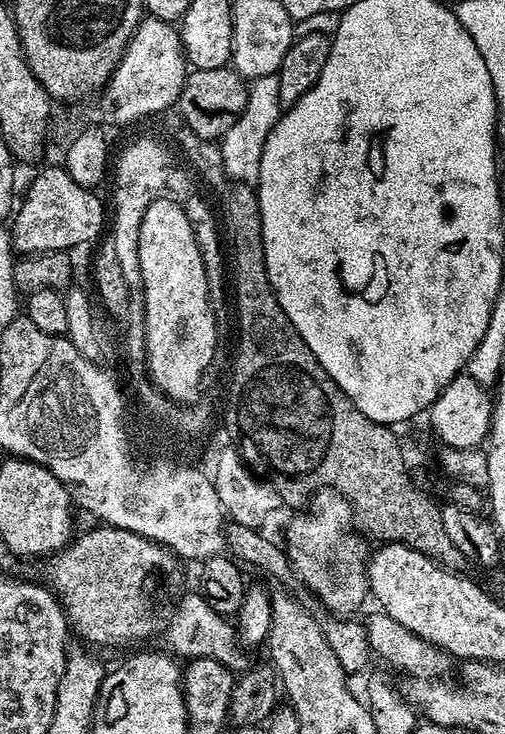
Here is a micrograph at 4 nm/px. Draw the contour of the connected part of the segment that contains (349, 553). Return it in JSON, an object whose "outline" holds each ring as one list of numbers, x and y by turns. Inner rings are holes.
{"outline":[[325,490,312,497,307,511,293,516,296,517,288,528,286,551,301,585,320,599,334,617,342,618,350,615,370,596,369,541,354,527,352,505,337,492],[304,514,305,516,300,516]]}

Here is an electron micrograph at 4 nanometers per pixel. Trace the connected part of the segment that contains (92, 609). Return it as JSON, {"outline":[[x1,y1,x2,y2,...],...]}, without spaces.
{"outline":[[100,524,84,530,84,534,80,533,72,540,69,541,69,544,64,549,61,549,51,560,52,562,52,571,49,572,48,576,50,582,48,581,49,587,53,592,53,595,56,596,58,601,61,604,61,607,65,611,65,616,68,620,69,627,73,632,73,635,76,635,88,642,94,644,104,644,106,646,110,644,126,644,128,642,134,642,142,638,148,637,150,634,154,633,158,626,158,612,150,612,150,600,148,600,148,594,152,592,154,586,162,586,174,584,180,578,180,564,179,559,168,549,162,546,159,543,154,543,147,538,141,537,135,533,127,531,125,528,118,528,112,525]]}

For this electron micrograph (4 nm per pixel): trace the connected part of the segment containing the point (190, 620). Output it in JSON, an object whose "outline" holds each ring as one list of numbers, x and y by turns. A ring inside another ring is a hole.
{"outline":[[199,594,181,598,180,605,177,606,176,613,173,614,172,621,169,622,168,629,164,632,164,644,163,647,173,657,188,656,187,658,192,660,210,658,222,662,222,666,231,668,236,674,245,671,250,664,247,654,244,653,247,651,240,643,233,621,229,617,210,610,208,603]]}

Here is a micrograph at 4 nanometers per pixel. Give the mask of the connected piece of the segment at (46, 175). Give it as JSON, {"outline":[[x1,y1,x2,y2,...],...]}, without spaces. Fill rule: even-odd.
{"outline":[[63,166,56,168,44,168,32,180,32,185,28,188,28,193,24,196,24,201,19,201,15,209,14,217,16,221,10,224,10,235,13,249,20,254,39,254,41,252,62,252,73,250,79,244,88,244,101,239,100,231,104,228,104,204,96,197,97,193,86,186,78,186,74,178]]}

